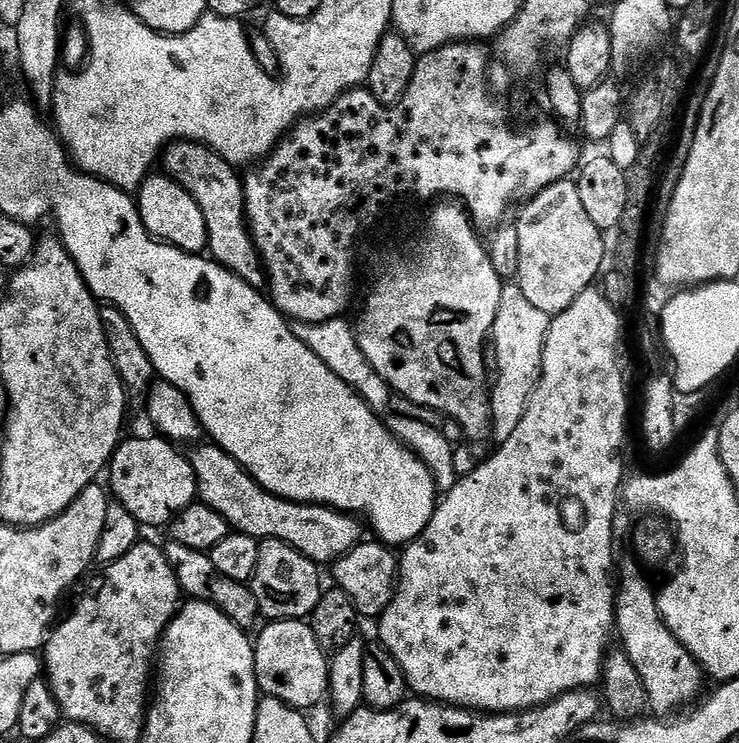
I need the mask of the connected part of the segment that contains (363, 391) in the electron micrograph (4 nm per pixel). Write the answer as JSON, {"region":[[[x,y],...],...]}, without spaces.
{"region":[[[341,318],[311,324],[293,320],[291,326],[298,339],[306,346],[310,346],[310,350],[314,350],[314,354],[318,354],[318,358],[322,358],[322,362],[326,362],[326,366],[330,366],[330,370],[334,370],[334,374],[338,374],[338,378],[346,382],[346,386],[353,388],[356,394],[364,399],[366,406],[370,406],[377,414],[387,413],[389,411],[387,408],[391,406],[392,400],[394,401],[392,387],[385,382],[382,374],[378,374],[378,370],[374,370],[374,366],[370,366],[366,354],[362,354],[356,341],[355,327],[346,321],[347,319]]]}

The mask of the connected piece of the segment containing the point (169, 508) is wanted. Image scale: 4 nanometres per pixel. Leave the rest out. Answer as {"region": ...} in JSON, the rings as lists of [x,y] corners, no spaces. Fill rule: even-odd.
{"region":[[[147,435],[140,436],[137,440],[121,439],[119,446],[116,447],[116,453],[112,455],[106,469],[106,477],[108,476],[106,484],[115,503],[126,506],[126,510],[130,510],[130,514],[134,514],[134,518],[142,526],[148,527],[149,524],[152,528],[163,529],[178,513],[186,510],[186,506],[197,503],[196,479],[194,478],[191,459],[185,453],[183,456],[180,453],[183,451],[177,445],[170,440],[165,440],[163,436]]]}

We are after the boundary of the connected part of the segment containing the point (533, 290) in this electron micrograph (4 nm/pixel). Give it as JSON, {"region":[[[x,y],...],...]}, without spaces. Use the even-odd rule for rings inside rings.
{"region":[[[575,179],[559,180],[546,186],[524,206],[520,217],[514,220],[514,226],[518,230],[516,280],[522,294],[526,294],[526,299],[537,310],[553,317],[569,308],[578,298],[578,294],[597,283],[605,267],[606,236],[586,214],[582,198],[578,198]]]}

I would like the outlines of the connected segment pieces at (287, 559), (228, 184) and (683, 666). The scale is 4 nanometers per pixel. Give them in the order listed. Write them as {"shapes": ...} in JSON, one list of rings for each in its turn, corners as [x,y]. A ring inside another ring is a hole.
{"shapes":[[[[261,540],[258,570],[254,570],[254,578],[250,581],[252,593],[260,607],[259,615],[268,622],[311,617],[314,606],[318,606],[320,601],[320,572],[321,565],[306,558],[306,554],[294,550],[294,546],[281,540]]],[[[177,140],[169,144],[162,153],[163,171],[182,190],[186,190],[198,202],[198,210],[202,210],[202,218],[206,218],[206,230],[208,231],[207,251],[211,259],[221,264],[227,272],[233,272],[238,278],[245,280],[252,288],[263,289],[266,284],[266,273],[263,264],[260,263],[260,252],[252,241],[252,234],[248,231],[248,215],[244,209],[244,181],[241,173],[233,165],[223,160],[217,152],[210,151],[205,144],[195,144],[193,140]]],[[[635,559],[623,560],[618,564],[614,632],[618,640],[620,636],[621,642],[624,643],[621,644],[622,651],[628,655],[630,662],[634,662],[634,670],[638,670],[642,686],[646,686],[649,709],[657,717],[664,718],[669,714],[679,713],[701,695],[700,687],[703,686],[704,680],[706,681],[706,673],[692,657],[690,650],[686,650],[686,646],[682,646],[682,642],[678,642],[674,634],[670,634],[656,605],[657,593],[654,588],[652,592],[651,586],[644,581],[644,576],[640,573],[641,565]]]]}

